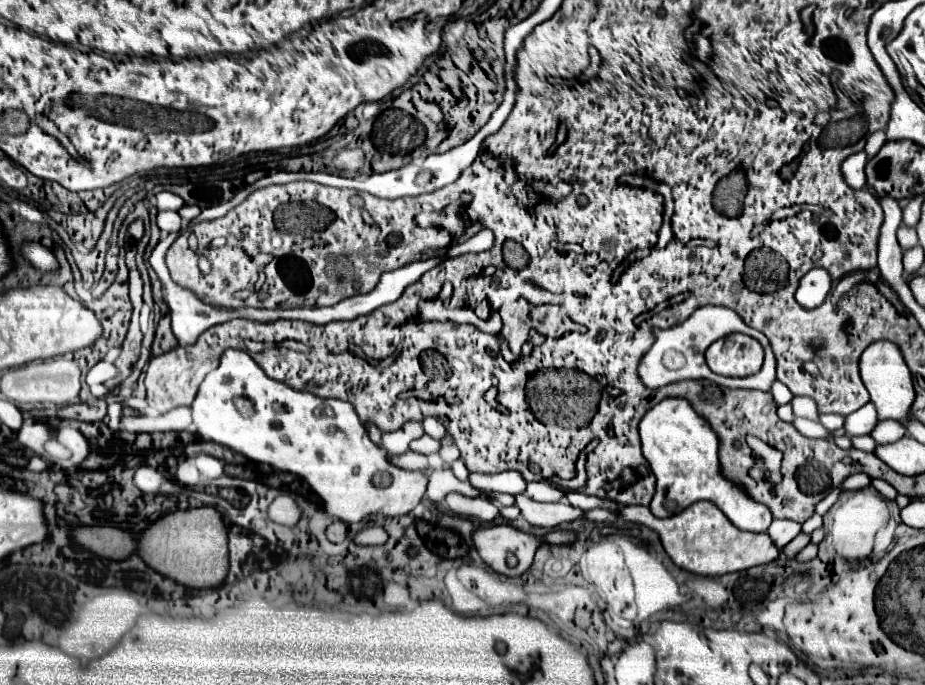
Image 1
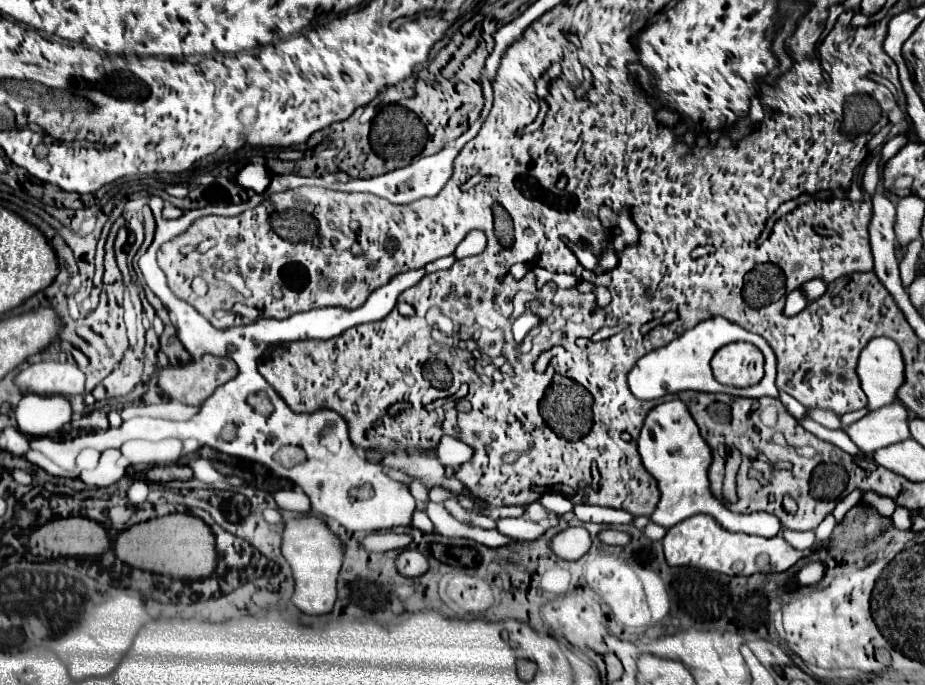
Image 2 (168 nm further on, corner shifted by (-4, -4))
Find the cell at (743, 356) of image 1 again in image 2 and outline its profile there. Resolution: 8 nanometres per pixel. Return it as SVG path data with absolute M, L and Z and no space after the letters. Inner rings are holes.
M728 343L712 357L712 371L722 385L752 387L764 377L764 355L752 343Z

